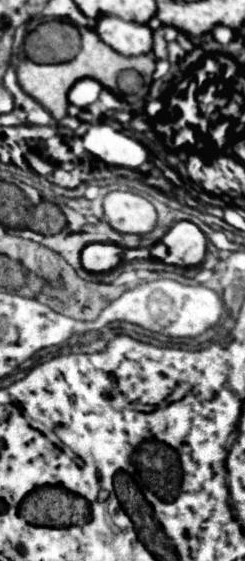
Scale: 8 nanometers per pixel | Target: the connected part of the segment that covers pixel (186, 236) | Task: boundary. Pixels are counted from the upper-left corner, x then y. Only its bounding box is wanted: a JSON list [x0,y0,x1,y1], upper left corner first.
[164,221,206,267]

